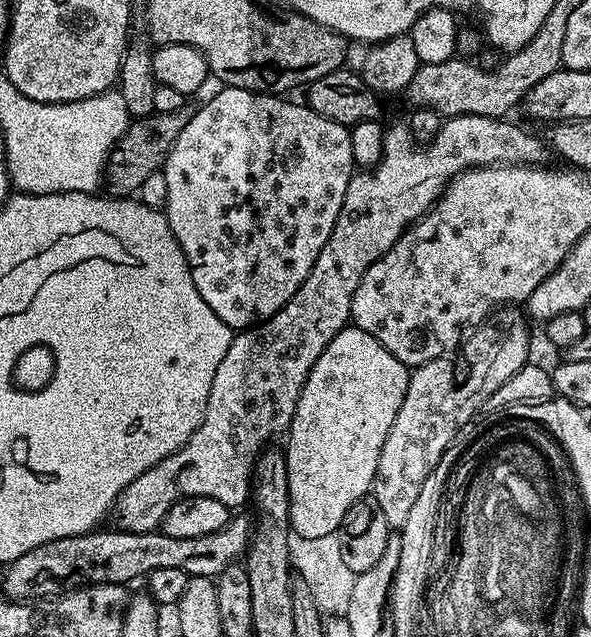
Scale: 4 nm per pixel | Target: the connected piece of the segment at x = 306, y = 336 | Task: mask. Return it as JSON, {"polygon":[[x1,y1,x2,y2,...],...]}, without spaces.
{"polygon":[[468,113,467,115,459,115,458,117,450,117,442,120,438,133,435,134,431,141,422,144,420,147,418,140,408,124,401,123,401,125,393,126,390,124,386,128,385,138,383,139,383,155,379,159,379,163,375,166,365,167,360,171,354,172,353,178,347,183,347,195,343,195,343,207,339,211,339,219,335,219,335,227,331,231,331,239,327,239,323,251,319,251,319,259,315,259,315,267,311,267,311,275,307,275,307,279,303,279,303,287,299,287,299,291,295,291,295,295,291,295,288,307,278,311,268,321,263,321,256,327,240,330,234,336,231,347,227,347,227,355,223,355,223,359,215,371,215,380,211,383,211,395,207,395,207,411,201,421,201,426,193,432,191,439,187,439,185,446,181,449,176,449,167,459,155,463,155,467,143,471,143,475,139,475,139,479,127,483,124,491,117,496,117,504,115,506,115,517,117,513,117,521,115,521,116,528,126,529,129,533,152,533,160,526,161,520,165,518,169,508,176,501,181,500,182,497,210,497,211,499,219,499,219,503,223,503,231,511,240,510,237,508,244,501,246,504,250,500,253,487,253,468,255,467,257,458,261,456,266,446,272,442,269,440,272,439,273,433,284,434,288,430,289,424,293,422,297,400,303,391,303,383,307,383,307,375,311,371,311,367,315,367,315,359,319,359,319,355,323,355,323,351,328,343,338,334,339,330,348,326,351,319,349,315,351,311,351,299,355,295,355,287,359,287,359,279,363,279,367,267,371,267,371,263,375,263,387,251,391,251,393,244,405,234,406,229,410,225,414,225,419,218,425,216,433,208,433,204,441,198,441,193,445,190,445,186,454,177,458,177,460,173,466,173,469,169,477,168,477,121,482,121,483,118,483,115]]}

